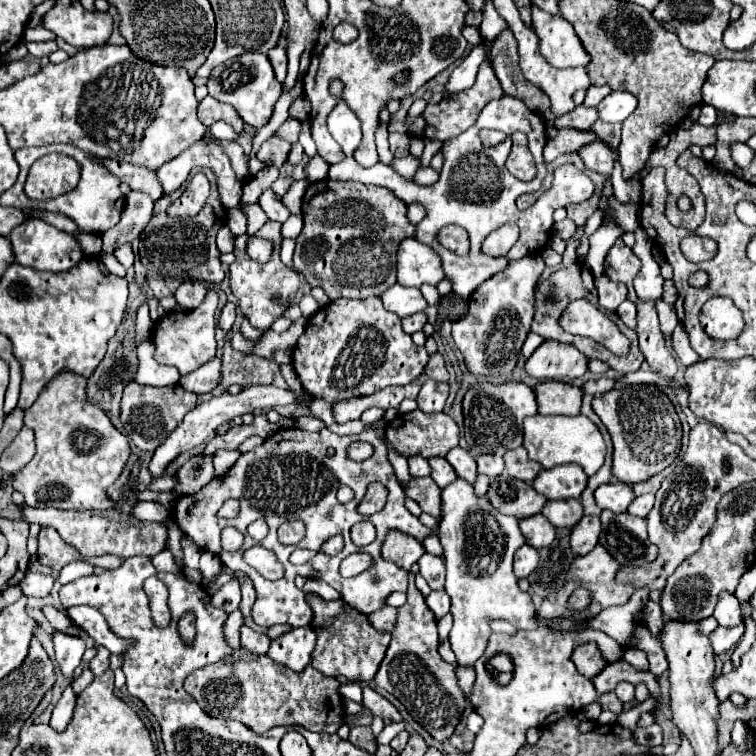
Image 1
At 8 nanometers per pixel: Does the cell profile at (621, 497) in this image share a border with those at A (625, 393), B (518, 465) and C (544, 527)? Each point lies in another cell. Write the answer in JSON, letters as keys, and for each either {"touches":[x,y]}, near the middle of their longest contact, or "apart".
{"A":{"touches":[623,481]},"B":"apart","C":"apart"}

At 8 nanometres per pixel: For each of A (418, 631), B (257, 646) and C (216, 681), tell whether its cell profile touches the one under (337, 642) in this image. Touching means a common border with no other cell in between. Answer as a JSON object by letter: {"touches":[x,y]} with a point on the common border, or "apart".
{"A":{"touches":[384,655]},"B":"apart","C":{"touches":[322,672]}}

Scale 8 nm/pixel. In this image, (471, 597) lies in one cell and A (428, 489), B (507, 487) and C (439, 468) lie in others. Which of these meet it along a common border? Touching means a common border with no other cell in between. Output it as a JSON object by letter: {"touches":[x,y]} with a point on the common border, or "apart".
{"A":{"touches":[440,505]},"B":{"touches":[500,511]},"C":{"touches":[450,483]}}

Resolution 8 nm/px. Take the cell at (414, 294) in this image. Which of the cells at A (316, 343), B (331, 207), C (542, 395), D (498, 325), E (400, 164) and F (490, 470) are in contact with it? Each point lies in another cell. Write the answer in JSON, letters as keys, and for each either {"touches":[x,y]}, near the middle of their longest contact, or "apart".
{"A":{"touches":[388,309]},"B":{"touches":[387,289]},"C":"apart","D":"apart","E":"apart","F":"apart"}

